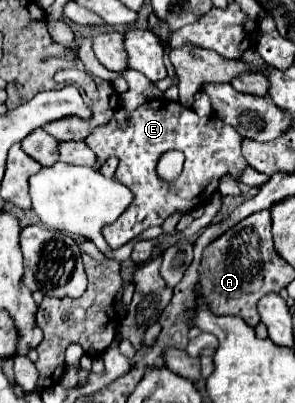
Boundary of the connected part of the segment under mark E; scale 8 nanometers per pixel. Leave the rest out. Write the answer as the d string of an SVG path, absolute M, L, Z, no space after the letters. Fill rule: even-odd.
M167 99L147 101L135 111L119 107L107 125L95 127L85 137L85 143L101 163L109 157L119 159L115 177L135 195L133 203L121 213L121 217L103 227L103 237L113 249L119 249L141 231L161 225L177 211L189 213L203 205L217 191L219 179L225 173L239 177L239 173L247 167L247 161L241 155L241 135L231 125L225 125L213 115L199 117L191 107L183 107L179 101ZM169 149L179 149L185 153L185 167L177 181L163 183L155 173L155 165L161 153Z

